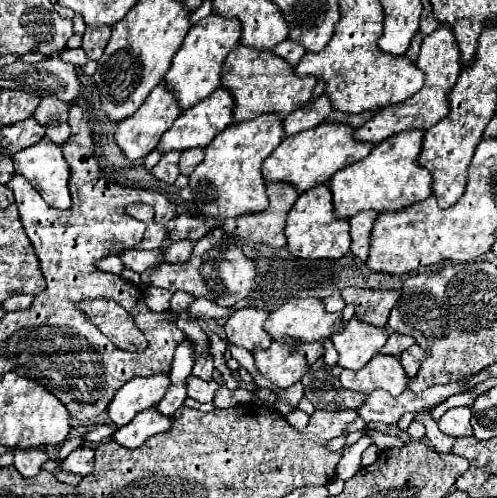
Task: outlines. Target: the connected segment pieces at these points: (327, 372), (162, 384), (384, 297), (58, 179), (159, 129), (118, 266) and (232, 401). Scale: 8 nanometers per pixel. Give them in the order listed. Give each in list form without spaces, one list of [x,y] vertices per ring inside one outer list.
[[[317,360],[309,368],[301,384],[305,388],[305,398],[319,410],[357,410],[363,400],[367,400],[365,394],[343,388],[339,378],[331,374],[331,368],[325,366],[323,360]]]
[[[167,374],[129,380],[117,390],[115,398],[107,406],[111,422],[115,426],[129,424],[137,412],[155,406],[165,396],[167,386],[169,386]]]
[[[345,288],[341,296],[347,304],[355,304],[355,318],[385,328],[387,318],[395,302],[399,300],[399,290],[361,290],[361,288]]]
[[[41,140],[12,156],[16,173],[23,174],[51,208],[71,208],[69,166],[61,148],[49,140]]]
[[[159,84],[157,88],[153,88],[153,92],[147,96],[145,104],[139,108],[139,112],[135,112],[129,120],[123,120],[117,130],[115,130],[115,142],[121,148],[121,152],[125,154],[127,160],[135,162],[145,158],[151,150],[157,148],[161,136],[171,128],[171,124],[175,122],[175,118],[179,116],[179,104],[175,104],[175,96],[171,96],[171,92],[167,92],[165,84]]]
[[[105,256],[99,262],[95,262],[95,266],[101,272],[111,272],[111,274],[121,274],[123,272],[123,262],[119,256]]]
[[[221,386],[219,392],[215,394],[213,404],[215,404],[215,408],[221,410],[221,408],[233,408],[233,406],[245,404],[251,398],[253,398],[253,392],[249,392],[249,390],[245,390],[245,394],[233,394],[233,390],[229,390],[227,386]]]

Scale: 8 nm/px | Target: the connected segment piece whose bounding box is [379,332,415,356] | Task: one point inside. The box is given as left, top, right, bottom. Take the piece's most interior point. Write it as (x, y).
(396, 343)

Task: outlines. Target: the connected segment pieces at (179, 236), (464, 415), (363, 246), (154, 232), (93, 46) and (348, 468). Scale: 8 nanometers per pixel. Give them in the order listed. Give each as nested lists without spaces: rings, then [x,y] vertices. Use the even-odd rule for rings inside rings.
[[[181,214],[175,218],[173,228],[169,230],[169,240],[201,240],[209,232],[209,226],[205,224],[203,218],[191,216],[191,214]]]
[[[451,408],[441,416],[441,420],[437,424],[439,424],[441,432],[447,436],[455,436],[455,438],[471,436],[473,430],[471,430],[469,418],[471,418],[469,408]]]
[[[361,212],[359,216],[353,216],[349,220],[349,224],[351,224],[351,254],[357,256],[361,262],[367,260],[369,240],[371,240],[369,236],[371,236],[375,218],[377,218],[375,212]]]
[[[147,222],[147,230],[143,240],[135,246],[135,250],[155,250],[163,246],[163,240],[167,236],[167,228],[157,222]]]
[[[105,26],[105,28],[87,28],[85,34],[83,34],[83,50],[87,52],[89,60],[99,60],[107,42],[109,42],[109,36],[111,36],[111,26]]]
[[[363,434],[355,444],[347,446],[347,448],[343,450],[343,458],[341,458],[339,466],[337,466],[337,478],[349,480],[349,478],[361,468],[361,454],[363,454],[363,450],[369,448],[371,444],[375,444],[375,442],[371,440],[371,436],[369,436],[369,434]]]

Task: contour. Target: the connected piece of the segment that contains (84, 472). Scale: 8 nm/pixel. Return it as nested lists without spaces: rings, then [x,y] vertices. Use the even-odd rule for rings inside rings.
[[[81,446],[77,450],[73,450],[63,462],[61,462],[61,470],[63,472],[71,472],[71,474],[79,474],[79,476],[89,476],[93,470],[93,462],[95,462],[95,454],[91,448]]]

